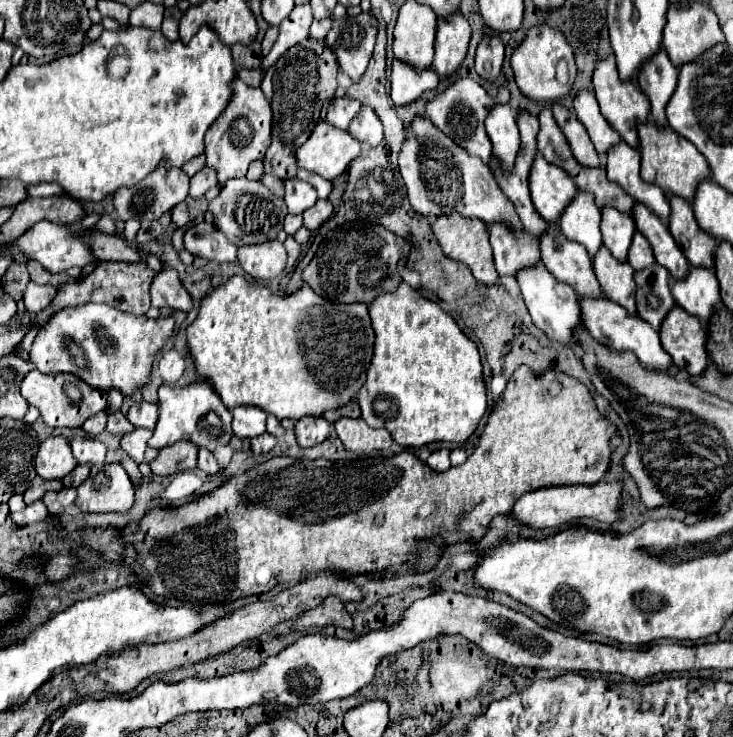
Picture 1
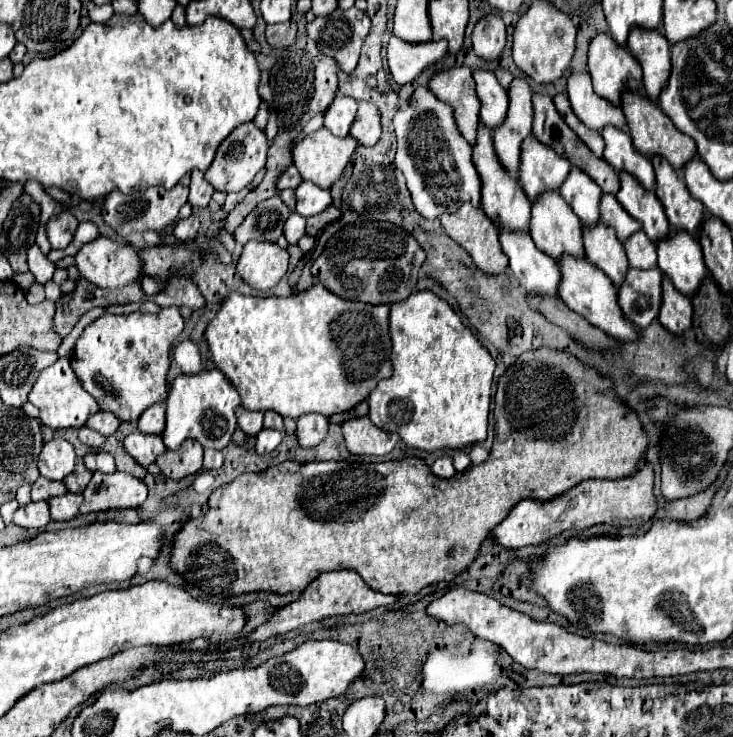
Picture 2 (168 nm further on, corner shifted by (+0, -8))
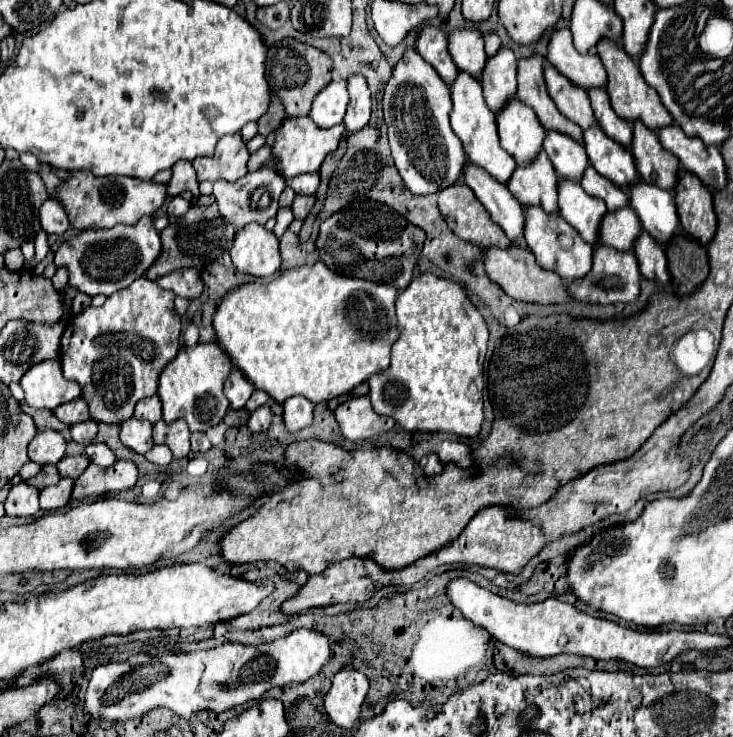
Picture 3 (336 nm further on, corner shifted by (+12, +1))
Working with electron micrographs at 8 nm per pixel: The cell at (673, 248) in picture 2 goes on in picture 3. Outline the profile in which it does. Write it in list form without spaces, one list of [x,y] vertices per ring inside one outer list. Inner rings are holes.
[[[644,180],[632,184],[632,188],[628,190],[630,190],[630,206],[636,210],[642,228],[650,232],[656,242],[666,244],[678,230],[674,194]]]

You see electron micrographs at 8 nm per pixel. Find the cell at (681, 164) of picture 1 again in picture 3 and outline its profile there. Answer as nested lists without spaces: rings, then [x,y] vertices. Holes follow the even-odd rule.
[[[602,38],[600,44],[596,46],[604,66],[606,66],[606,72],[608,72],[608,84],[606,84],[606,90],[610,94],[610,102],[612,102],[612,108],[614,112],[620,116],[620,118],[626,118],[628,122],[634,122],[634,120],[642,120],[650,130],[658,130],[660,126],[670,126],[672,124],[672,116],[670,112],[664,108],[660,96],[656,94],[654,88],[650,88],[636,64],[636,60],[626,54],[626,50],[622,48],[620,42],[612,42],[608,38]]]

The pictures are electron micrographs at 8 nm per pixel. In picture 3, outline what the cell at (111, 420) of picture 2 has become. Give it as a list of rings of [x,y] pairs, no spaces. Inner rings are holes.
[[[76,398],[76,400],[72,400],[72,402],[60,404],[60,406],[56,406],[52,412],[54,412],[54,416],[56,416],[60,422],[64,422],[64,424],[68,424],[68,426],[72,426],[72,424],[76,424],[76,422],[86,422],[86,420],[90,418],[90,414],[88,414],[88,404],[84,402],[84,398]]]

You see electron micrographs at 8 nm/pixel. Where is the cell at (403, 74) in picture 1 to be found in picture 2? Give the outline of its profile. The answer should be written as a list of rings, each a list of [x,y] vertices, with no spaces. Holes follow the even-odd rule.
[[[390,37],[388,43],[388,65],[396,85],[412,83],[426,67],[436,65],[448,53],[448,45],[428,43],[428,45],[404,45],[404,41]]]

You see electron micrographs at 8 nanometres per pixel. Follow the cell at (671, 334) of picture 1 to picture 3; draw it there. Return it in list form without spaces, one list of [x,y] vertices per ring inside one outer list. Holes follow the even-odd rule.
[[[642,230],[640,236],[634,242],[634,254],[638,258],[638,266],[640,272],[650,278],[652,282],[666,286],[670,282],[668,270],[666,270],[666,254],[662,250],[662,246],[646,232]]]

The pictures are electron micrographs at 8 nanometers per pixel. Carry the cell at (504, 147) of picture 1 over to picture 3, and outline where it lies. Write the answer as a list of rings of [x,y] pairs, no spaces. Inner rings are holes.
[[[454,28],[448,34],[448,52],[458,68],[480,78],[486,64],[484,40],[476,28]]]

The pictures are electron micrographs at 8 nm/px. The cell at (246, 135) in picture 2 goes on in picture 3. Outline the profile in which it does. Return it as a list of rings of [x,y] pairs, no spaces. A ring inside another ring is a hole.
[[[236,134],[224,136],[224,140],[220,140],[220,144],[216,146],[216,154],[212,158],[196,158],[192,166],[196,170],[198,182],[204,180],[236,182],[248,172],[246,162],[248,162],[246,142],[240,138],[240,134]]]

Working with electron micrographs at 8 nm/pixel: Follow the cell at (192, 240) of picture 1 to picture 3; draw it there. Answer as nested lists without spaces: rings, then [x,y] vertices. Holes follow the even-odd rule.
[[[174,196],[170,200],[170,204],[168,204],[168,214],[172,218],[180,218],[180,216],[184,216],[188,212],[188,208],[190,208],[190,202],[188,200],[184,200],[182,196]]]

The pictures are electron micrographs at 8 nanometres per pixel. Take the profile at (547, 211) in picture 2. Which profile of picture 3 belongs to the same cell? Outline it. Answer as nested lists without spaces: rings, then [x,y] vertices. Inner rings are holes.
[[[542,150],[532,164],[516,166],[508,180],[510,192],[520,200],[522,206],[536,204],[542,206],[548,214],[558,212],[558,192],[556,192],[556,170]]]

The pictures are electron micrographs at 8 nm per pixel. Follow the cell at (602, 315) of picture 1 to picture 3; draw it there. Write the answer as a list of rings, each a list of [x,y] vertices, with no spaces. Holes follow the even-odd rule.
[[[540,206],[524,208],[524,238],[528,248],[540,260],[540,266],[554,270],[562,280],[582,278],[592,268],[592,246],[560,214],[546,214]]]

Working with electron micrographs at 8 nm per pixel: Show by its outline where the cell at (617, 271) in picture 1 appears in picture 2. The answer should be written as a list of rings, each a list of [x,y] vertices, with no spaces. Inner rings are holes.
[[[600,223],[592,233],[584,233],[584,249],[588,261],[606,273],[618,289],[626,279],[628,261],[624,247],[616,241],[614,233]]]

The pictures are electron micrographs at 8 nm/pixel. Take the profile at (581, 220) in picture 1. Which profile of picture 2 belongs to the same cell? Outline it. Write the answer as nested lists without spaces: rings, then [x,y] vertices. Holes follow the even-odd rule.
[[[570,169],[568,179],[560,187],[560,195],[572,207],[584,227],[590,229],[600,223],[600,187],[590,177],[584,177],[580,169]]]

